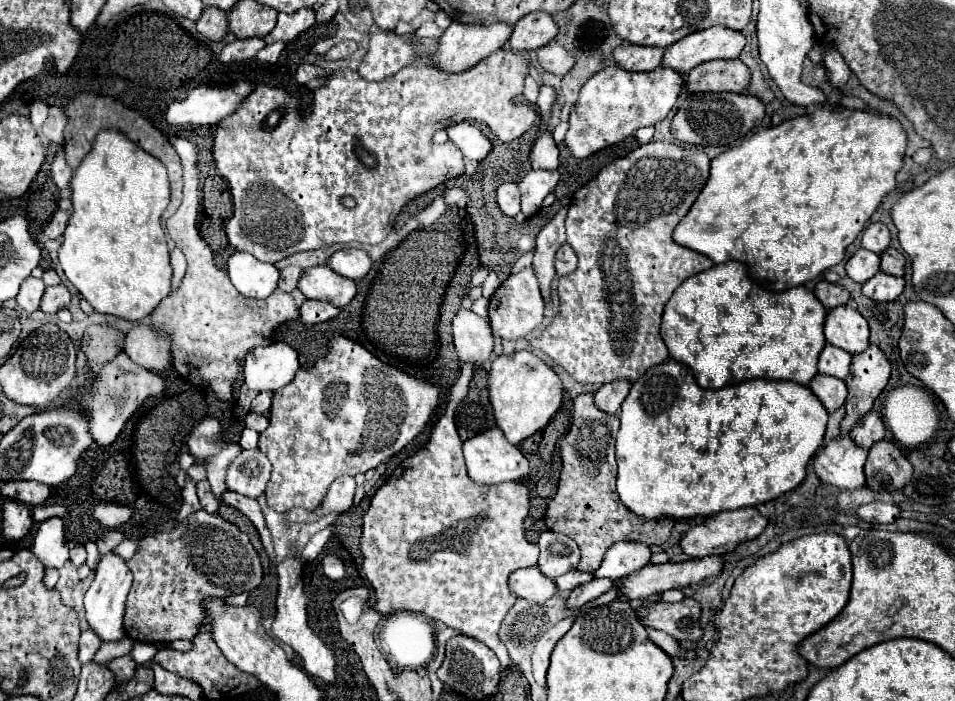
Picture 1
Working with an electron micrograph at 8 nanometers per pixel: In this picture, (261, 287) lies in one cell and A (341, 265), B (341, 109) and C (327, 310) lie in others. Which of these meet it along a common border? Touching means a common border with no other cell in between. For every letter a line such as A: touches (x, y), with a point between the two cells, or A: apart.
A: apart
B: touches (255, 257)
C: apart

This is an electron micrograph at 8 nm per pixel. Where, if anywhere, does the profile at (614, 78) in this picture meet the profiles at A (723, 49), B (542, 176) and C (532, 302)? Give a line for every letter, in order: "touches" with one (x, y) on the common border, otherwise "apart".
A: touches (673, 69)
B: apart
C: apart

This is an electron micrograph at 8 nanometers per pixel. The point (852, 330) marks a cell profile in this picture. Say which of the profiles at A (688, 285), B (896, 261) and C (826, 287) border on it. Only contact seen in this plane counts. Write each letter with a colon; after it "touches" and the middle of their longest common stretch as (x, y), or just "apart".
A: touches (823, 328)
B: apart
C: touches (837, 307)

